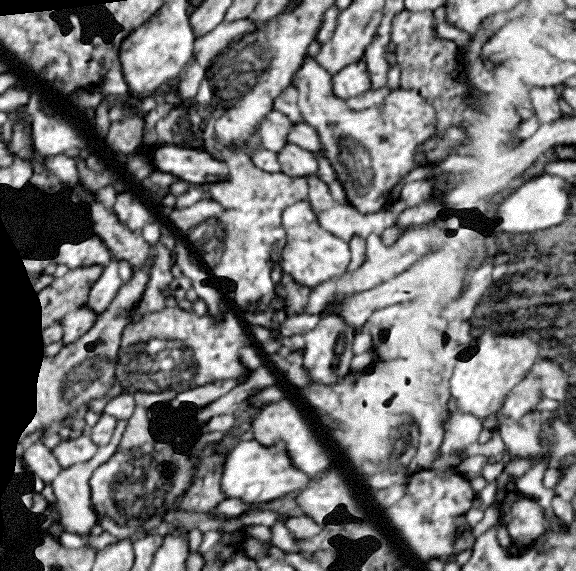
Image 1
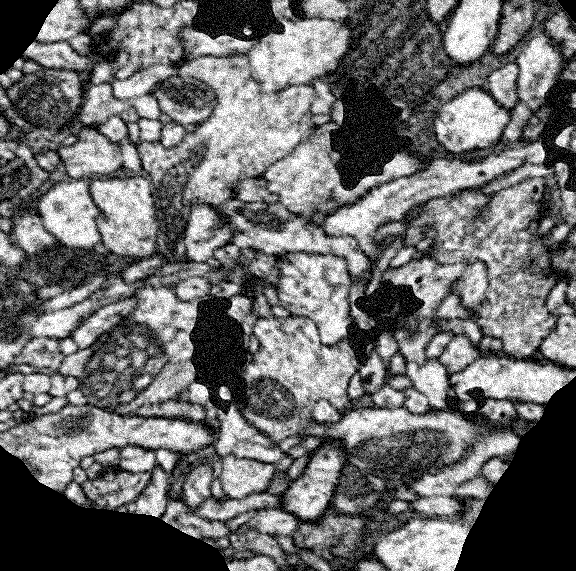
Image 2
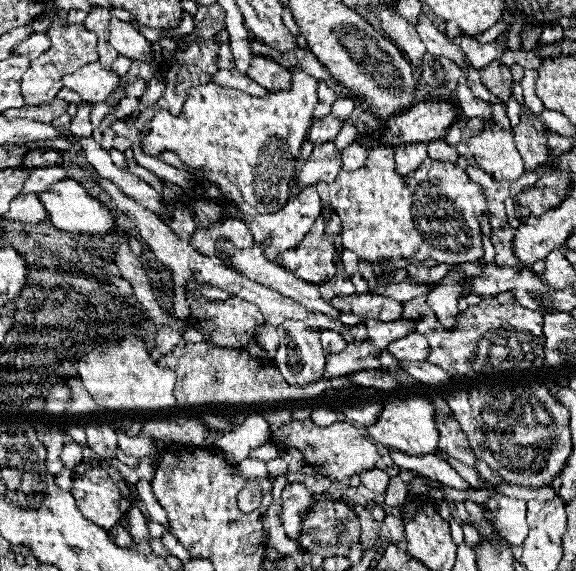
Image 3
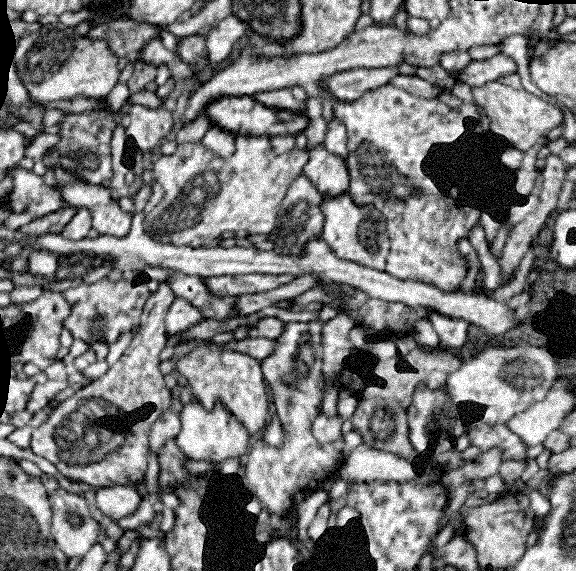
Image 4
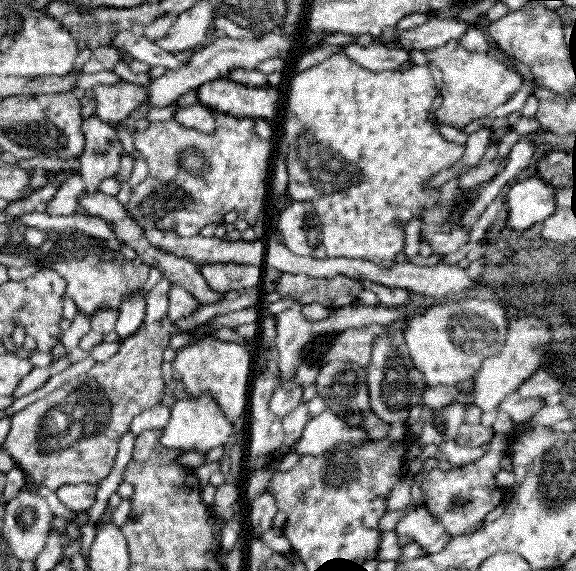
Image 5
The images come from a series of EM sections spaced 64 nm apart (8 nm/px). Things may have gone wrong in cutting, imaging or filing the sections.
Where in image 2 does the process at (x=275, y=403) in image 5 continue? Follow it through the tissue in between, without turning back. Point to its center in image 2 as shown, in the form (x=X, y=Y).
(x=149, y=129)

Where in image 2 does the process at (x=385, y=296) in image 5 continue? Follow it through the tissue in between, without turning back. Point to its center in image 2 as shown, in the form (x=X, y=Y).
(x=322, y=97)

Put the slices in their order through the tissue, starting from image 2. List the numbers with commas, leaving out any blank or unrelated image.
2, 1, 3, 4, 5

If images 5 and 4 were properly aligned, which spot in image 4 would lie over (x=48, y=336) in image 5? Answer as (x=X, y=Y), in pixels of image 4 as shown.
(x=43, y=359)

